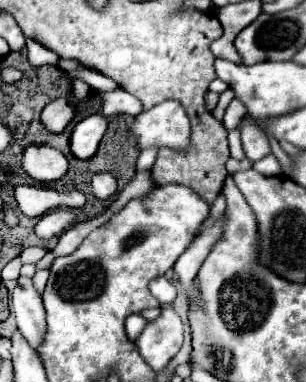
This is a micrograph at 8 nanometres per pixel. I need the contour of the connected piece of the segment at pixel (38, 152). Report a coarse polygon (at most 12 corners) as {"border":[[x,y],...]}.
{"border":[[48,145],[24,151],[24,169],[38,181],[58,181],[68,159]]}

